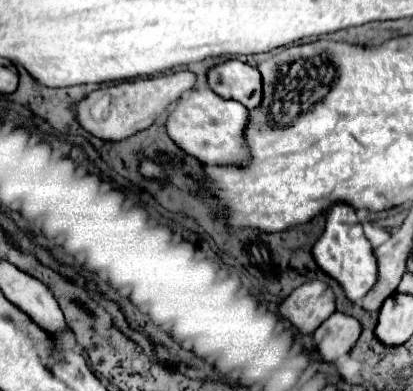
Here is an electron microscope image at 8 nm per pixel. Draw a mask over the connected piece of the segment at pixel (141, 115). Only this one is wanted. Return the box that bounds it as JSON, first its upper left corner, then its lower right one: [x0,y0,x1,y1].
[76,71,196,141]

